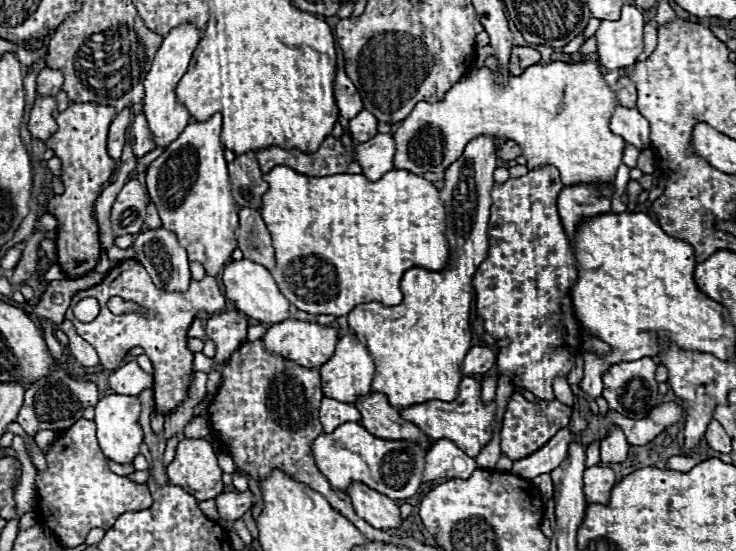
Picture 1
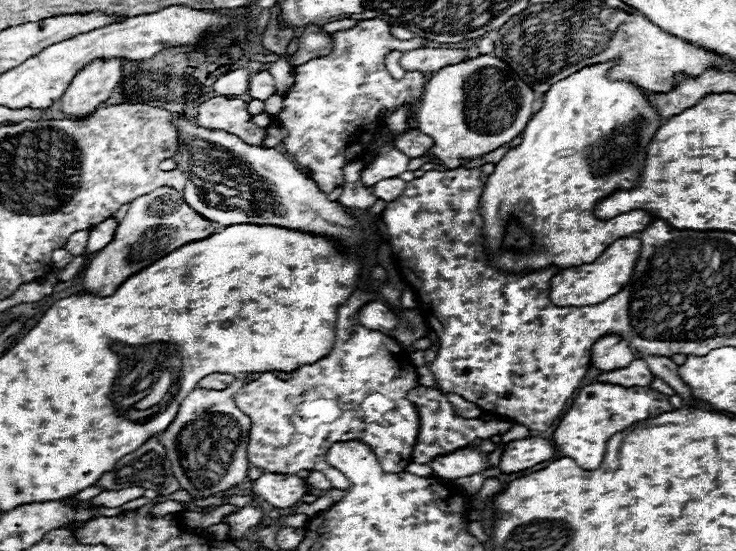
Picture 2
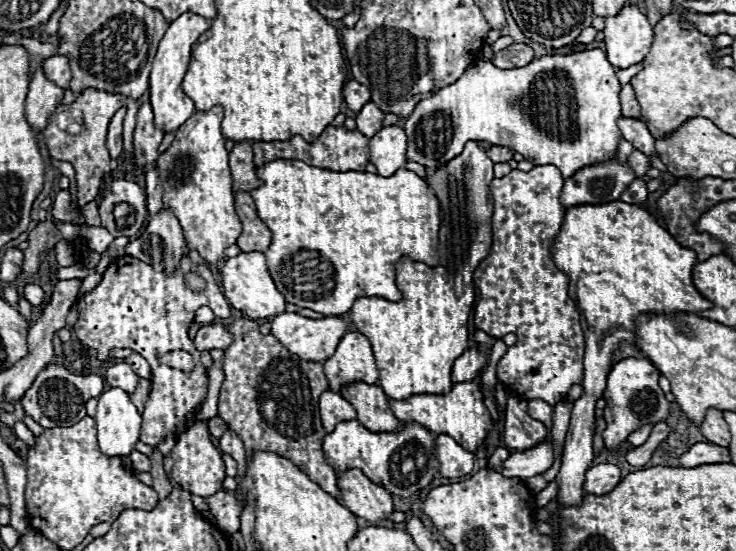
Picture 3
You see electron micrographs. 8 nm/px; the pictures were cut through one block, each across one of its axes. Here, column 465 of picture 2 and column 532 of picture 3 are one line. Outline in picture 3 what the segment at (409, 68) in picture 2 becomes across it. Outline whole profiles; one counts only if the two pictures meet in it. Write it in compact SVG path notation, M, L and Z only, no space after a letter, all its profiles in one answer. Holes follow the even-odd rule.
M510 44L508 48L504 48L502 52L496 52L494 54L494 64L498 68L504 68L504 70L510 70L510 68L520 68L520 66L526 66L528 62L534 60L534 50L526 44Z

